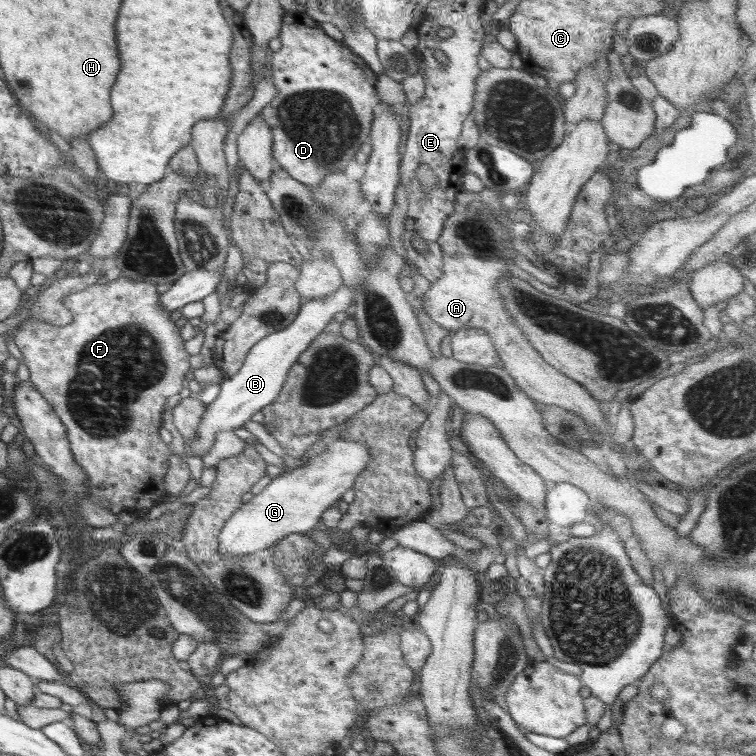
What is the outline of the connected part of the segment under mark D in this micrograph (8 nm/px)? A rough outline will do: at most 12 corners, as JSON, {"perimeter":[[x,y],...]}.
{"perimeter":[[286,12],[259,114],[298,182],[344,171],[378,75]]}

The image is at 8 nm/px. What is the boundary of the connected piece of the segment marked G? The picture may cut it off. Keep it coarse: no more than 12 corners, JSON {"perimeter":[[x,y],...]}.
{"perimeter":[[336,439],[274,478],[224,523],[244,556],[320,526],[368,464]]}

